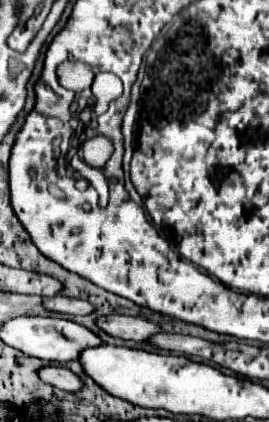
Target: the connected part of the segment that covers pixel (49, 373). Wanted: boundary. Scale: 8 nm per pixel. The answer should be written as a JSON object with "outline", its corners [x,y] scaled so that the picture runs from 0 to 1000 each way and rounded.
{"outline":[[[156,867],[156,872],[141,872],[134,886],[149,891],[149,900],[171,900],[171,910],[193,910],[245,929],[283,929],[305,919],[297,896],[230,867]]]}

